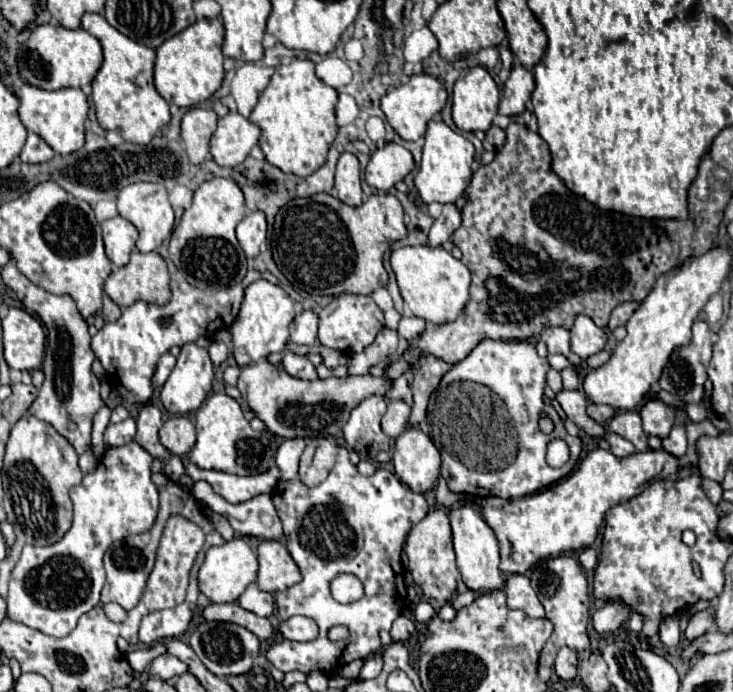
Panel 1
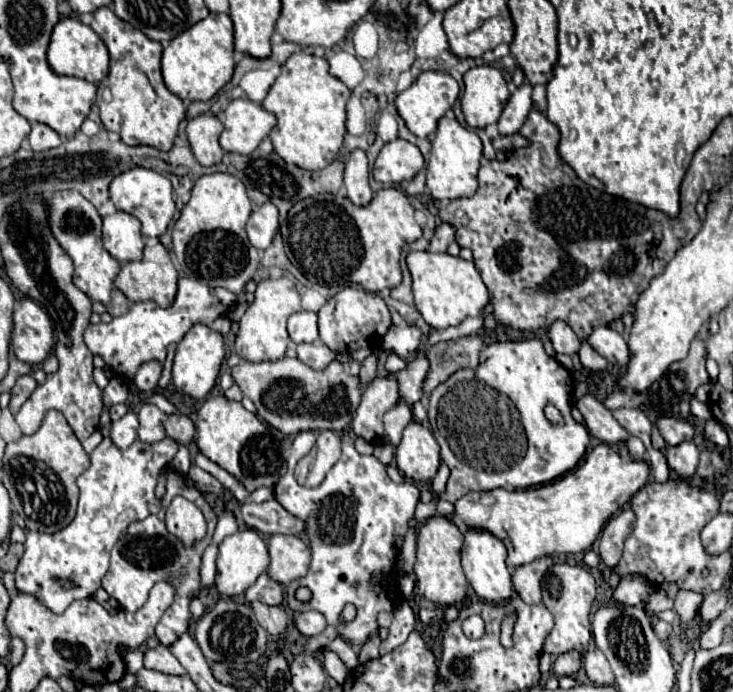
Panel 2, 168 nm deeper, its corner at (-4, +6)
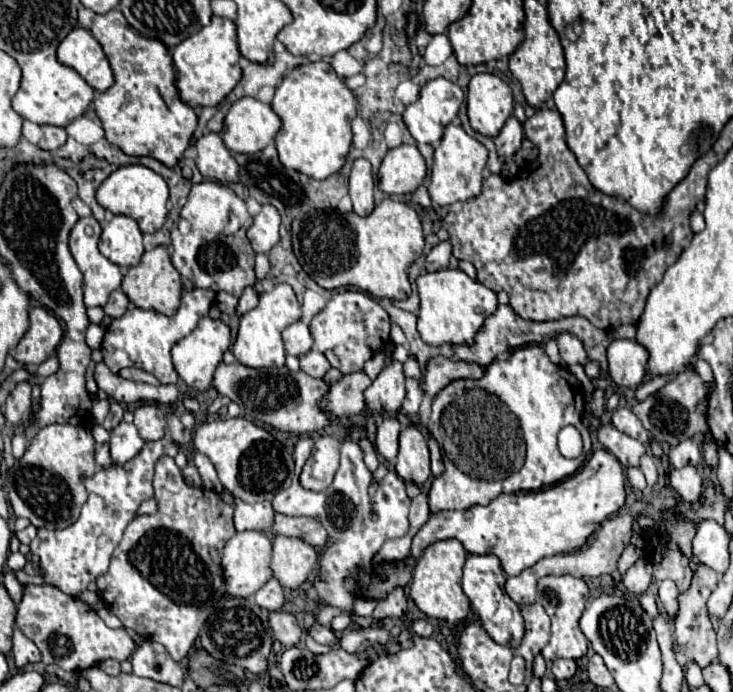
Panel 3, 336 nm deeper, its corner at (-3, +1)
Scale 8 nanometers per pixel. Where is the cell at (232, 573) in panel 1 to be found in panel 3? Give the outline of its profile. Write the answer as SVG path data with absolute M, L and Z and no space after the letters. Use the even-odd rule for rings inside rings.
M262 531L236 533L222 549L222 569L224 569L226 591L232 597L242 597L242 599L254 595L272 577L270 561L272 561L272 543Z

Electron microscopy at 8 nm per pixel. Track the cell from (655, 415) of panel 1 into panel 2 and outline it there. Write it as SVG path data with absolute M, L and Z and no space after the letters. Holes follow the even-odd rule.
M669 416L659 418L657 428L659 428L661 436L665 438L665 442L669 446L679 446L681 442L693 440L693 436L695 436L693 426L689 422L683 422L683 420L677 420L677 418L669 418Z

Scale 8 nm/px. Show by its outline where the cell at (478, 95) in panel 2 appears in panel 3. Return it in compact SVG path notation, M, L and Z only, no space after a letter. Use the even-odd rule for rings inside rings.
M478 73L468 83L468 119L474 131L494 137L514 111L508 83L492 73Z

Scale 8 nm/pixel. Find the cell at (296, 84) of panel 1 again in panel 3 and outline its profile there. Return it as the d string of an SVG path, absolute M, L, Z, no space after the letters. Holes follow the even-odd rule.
M320 59L316 63L298 65L296 69L292 69L284 77L284 81L276 87L276 95L270 105L272 105L274 113L282 119L282 127L274 139L282 165L286 165L288 169L296 169L312 179L326 179L332 173L338 173L338 169L344 165L346 155L352 145L350 123L356 117L356 99L354 99L354 93L338 79L338 75L330 67L330 63Z

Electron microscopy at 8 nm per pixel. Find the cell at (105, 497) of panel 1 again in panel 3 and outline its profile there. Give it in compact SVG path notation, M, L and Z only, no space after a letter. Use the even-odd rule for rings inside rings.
M168 439L146 443L140 453L126 463L112 463L110 467L96 467L92 477L84 477L84 487L88 491L88 501L82 507L80 519L62 529L50 531L40 529L36 539L30 543L30 553L38 557L38 567L48 585L58 587L62 593L78 597L88 583L106 575L114 547L120 543L126 525L136 517L138 507L154 495L152 479L154 465L160 457L176 457L178 445Z

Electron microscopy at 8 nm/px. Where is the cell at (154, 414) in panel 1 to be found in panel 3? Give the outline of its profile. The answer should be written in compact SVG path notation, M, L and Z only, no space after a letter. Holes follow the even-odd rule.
M142 405L134 411L134 425L144 441L160 441L166 429L166 415L158 405Z

